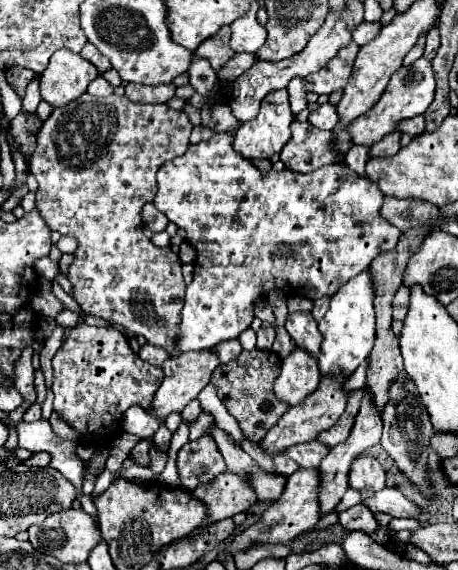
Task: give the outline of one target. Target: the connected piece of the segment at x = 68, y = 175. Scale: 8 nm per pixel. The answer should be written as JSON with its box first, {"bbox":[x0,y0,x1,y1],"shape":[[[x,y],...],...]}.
{"bbox":[29,95,191,355],"shape":[[[83,95],[81,99],[77,99],[77,103],[69,103],[69,107],[63,107],[61,111],[53,111],[51,117],[43,123],[43,127],[37,133],[37,147],[33,153],[33,159],[29,161],[31,173],[37,177],[39,181],[39,189],[37,189],[37,209],[41,211],[41,217],[45,219],[45,223],[49,225],[49,229],[59,231],[61,235],[71,235],[79,241],[79,247],[75,251],[75,261],[69,267],[69,281],[73,285],[73,299],[79,303],[79,307],[85,313],[101,313],[101,317],[105,321],[111,323],[119,323],[123,325],[129,333],[133,335],[143,335],[147,339],[147,343],[163,347],[169,351],[169,355],[179,355],[177,347],[173,347],[175,335],[177,335],[177,323],[179,313],[181,313],[181,303],[185,297],[185,281],[181,275],[181,261],[177,257],[177,253],[173,253],[169,247],[155,247],[145,235],[143,235],[143,225],[141,225],[141,209],[145,203],[149,203],[153,199],[153,183],[155,183],[155,175],[157,169],[169,161],[175,159],[179,155],[183,155],[189,147],[189,133],[191,133],[191,123],[189,117],[183,111],[175,111],[167,105],[145,105],[145,103],[131,103],[127,97],[117,97],[117,95],[109,95],[105,99],[93,99],[93,95]]]}

